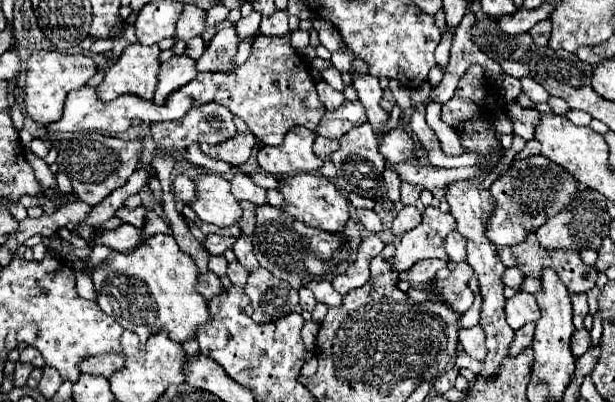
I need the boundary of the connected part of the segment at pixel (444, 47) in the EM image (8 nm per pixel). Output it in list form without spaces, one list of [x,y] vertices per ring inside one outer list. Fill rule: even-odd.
[[[452,34],[444,36],[444,38],[442,38],[442,42],[440,42],[440,44],[438,44],[438,48],[436,48],[436,64],[438,64],[440,68],[446,68],[446,66],[448,66],[450,46],[452,46]]]

